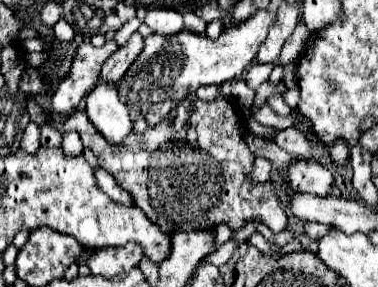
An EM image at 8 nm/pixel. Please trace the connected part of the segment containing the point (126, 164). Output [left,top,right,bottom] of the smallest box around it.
[55,93,289,235]

